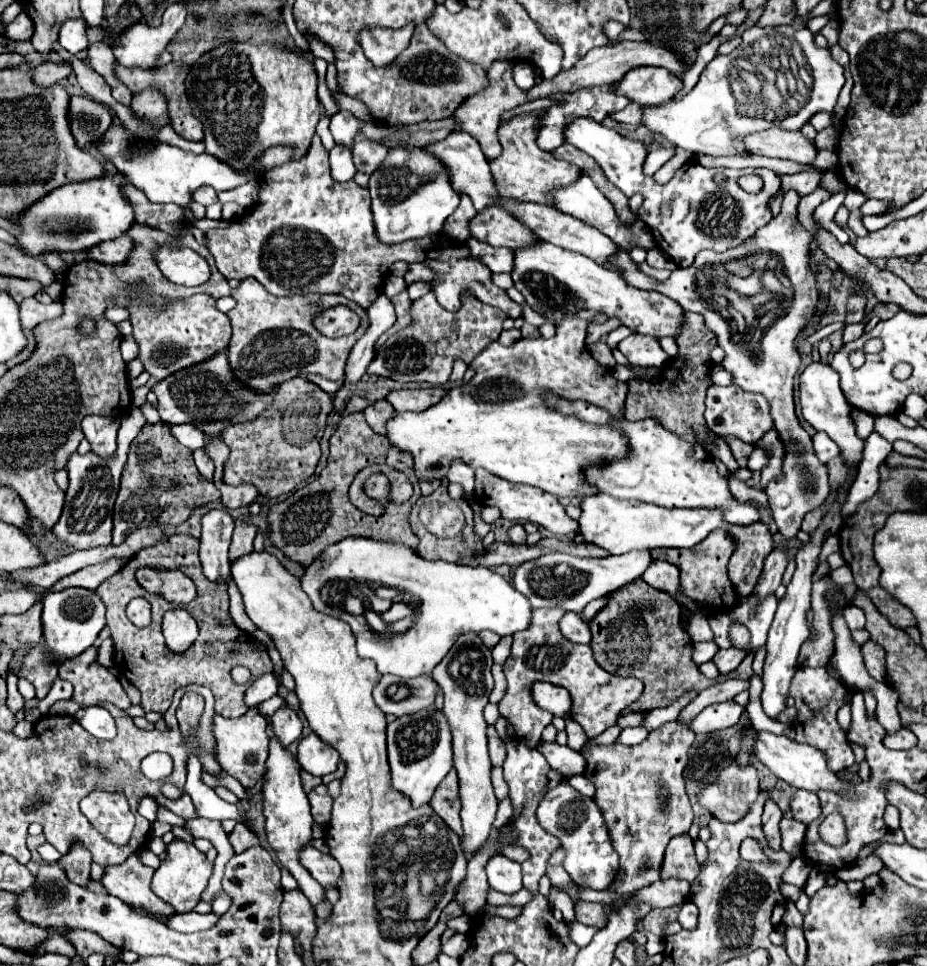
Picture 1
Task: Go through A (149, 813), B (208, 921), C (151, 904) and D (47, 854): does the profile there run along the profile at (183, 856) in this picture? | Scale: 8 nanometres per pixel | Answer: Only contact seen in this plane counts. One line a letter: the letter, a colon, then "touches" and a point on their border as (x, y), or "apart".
A: apart
B: touches (184, 913)
C: touches (158, 895)
D: apart

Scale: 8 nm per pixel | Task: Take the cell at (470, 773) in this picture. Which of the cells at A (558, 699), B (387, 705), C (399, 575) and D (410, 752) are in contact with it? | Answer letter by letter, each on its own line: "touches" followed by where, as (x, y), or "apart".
A: apart
B: touches (434, 680)
C: touches (451, 648)
D: touches (452, 737)

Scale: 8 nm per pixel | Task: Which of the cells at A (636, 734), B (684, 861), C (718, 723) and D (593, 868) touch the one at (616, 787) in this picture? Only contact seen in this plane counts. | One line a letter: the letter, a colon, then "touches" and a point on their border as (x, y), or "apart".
A: touches (636, 743)
B: touches (665, 852)
C: touches (692, 729)
D: touches (610, 838)

